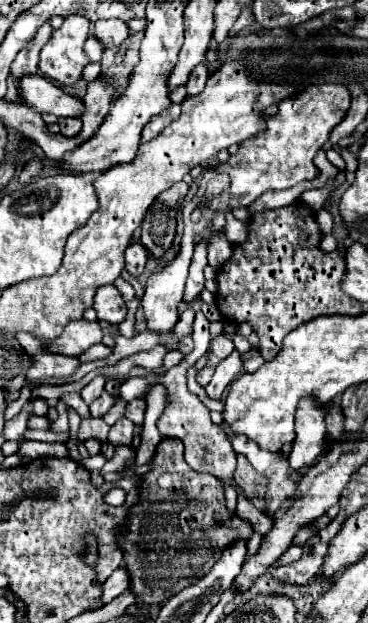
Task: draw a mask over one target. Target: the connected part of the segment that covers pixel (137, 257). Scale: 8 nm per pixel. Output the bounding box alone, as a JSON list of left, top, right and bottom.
[125,244,147,278]

